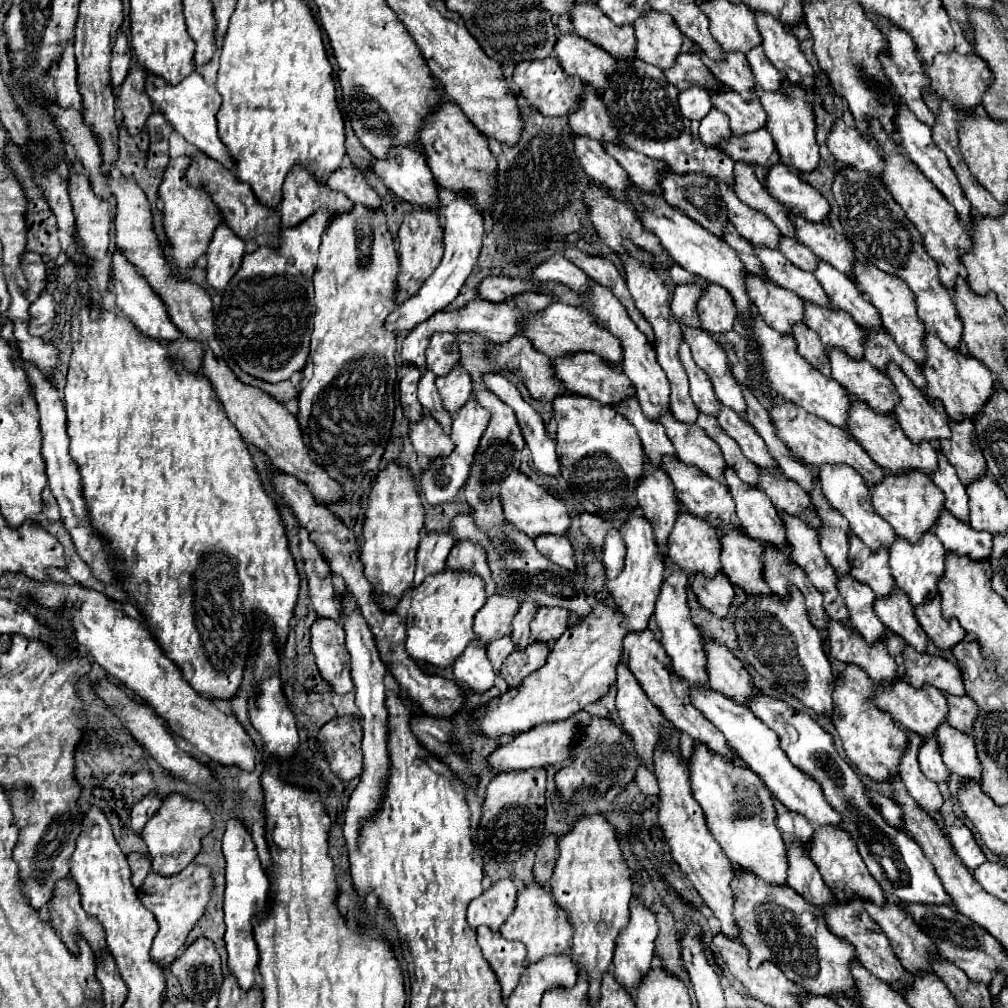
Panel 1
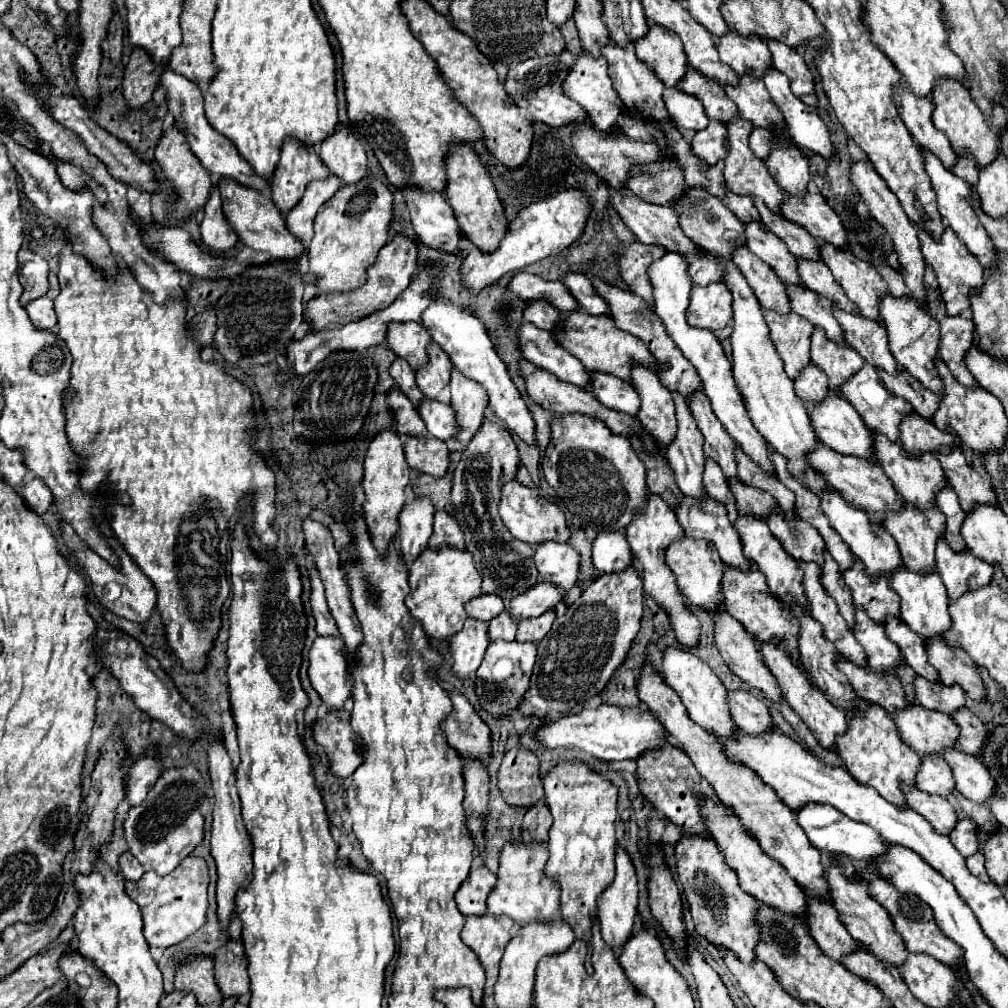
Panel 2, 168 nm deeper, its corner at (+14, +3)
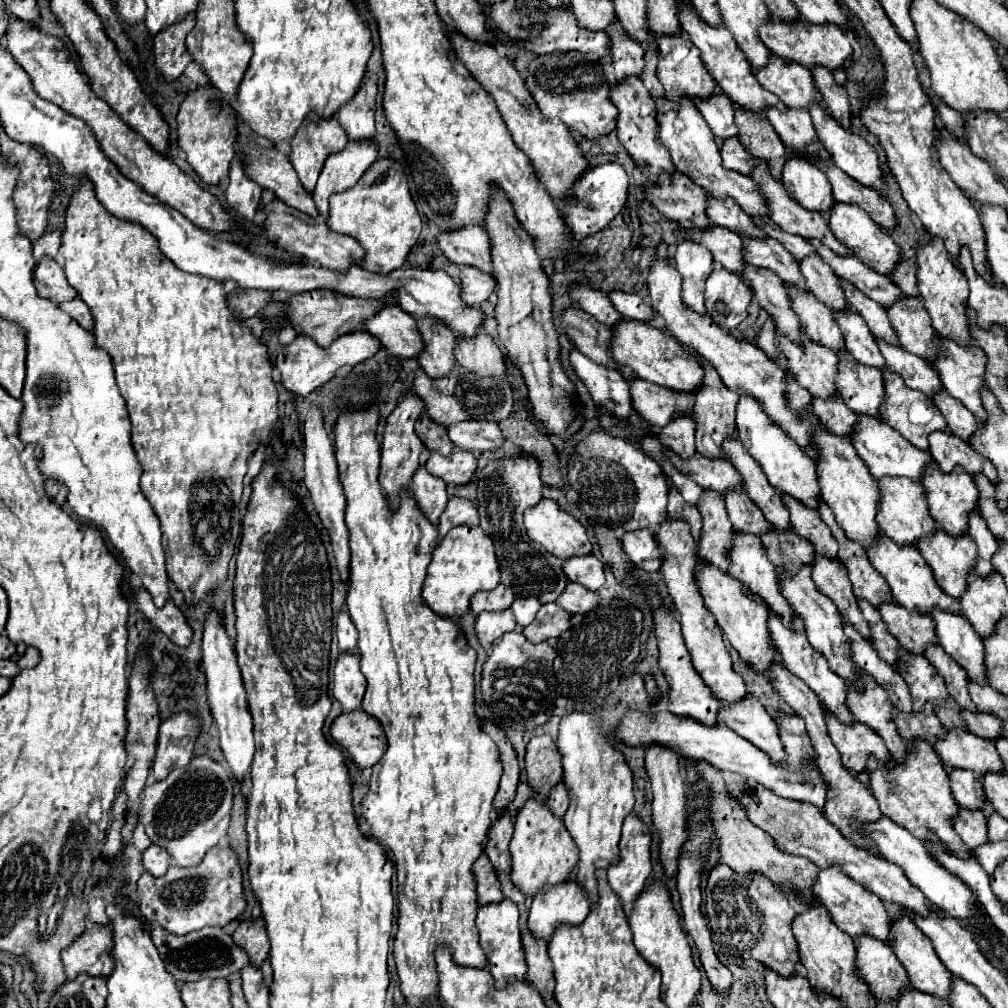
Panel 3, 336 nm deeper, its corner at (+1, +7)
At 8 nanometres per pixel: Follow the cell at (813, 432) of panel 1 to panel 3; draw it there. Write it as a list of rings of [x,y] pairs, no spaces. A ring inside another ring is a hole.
[[[891,477],[891,479],[879,479],[879,489],[881,489],[881,501],[879,501],[879,527],[881,531],[893,539],[897,545],[917,545],[921,539],[929,537],[935,529],[937,523],[929,515],[929,505],[925,497],[925,489],[907,479],[907,477]]]

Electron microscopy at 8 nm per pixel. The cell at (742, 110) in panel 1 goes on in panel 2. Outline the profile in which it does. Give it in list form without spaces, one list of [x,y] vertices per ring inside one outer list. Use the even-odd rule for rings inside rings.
[[[738,115],[726,127],[728,127],[728,153],[726,153],[726,159],[724,159],[726,187],[732,193],[738,193],[738,195],[756,195],[756,197],[762,197],[764,203],[766,203],[766,207],[770,207],[774,213],[780,213],[780,203],[784,199],[782,197],[782,191],[774,183],[774,179],[770,177],[766,163],[762,159],[758,159],[750,151],[750,147],[748,147],[748,135],[750,135],[750,131],[752,131],[754,125]]]

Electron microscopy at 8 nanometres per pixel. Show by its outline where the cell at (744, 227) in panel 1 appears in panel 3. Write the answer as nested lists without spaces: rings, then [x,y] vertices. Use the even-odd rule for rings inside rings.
[[[809,255],[803,263],[799,263],[799,267],[807,281],[807,287],[821,303],[831,307],[833,311],[847,311],[847,301],[841,281],[833,273],[833,269],[827,263],[823,263],[819,255]]]

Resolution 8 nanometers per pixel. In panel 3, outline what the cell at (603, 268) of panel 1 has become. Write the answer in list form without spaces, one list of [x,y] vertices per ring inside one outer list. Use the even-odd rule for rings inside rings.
[[[703,363],[705,369],[705,377],[703,377],[703,387],[699,387],[699,391],[693,391],[689,395],[695,397],[695,421],[697,421],[697,435],[695,435],[695,443],[697,443],[697,453],[709,459],[725,459],[725,451],[723,451],[723,441],[727,437],[731,437],[735,433],[735,407],[739,403],[739,393],[731,393],[727,391],[727,387],[723,387],[723,381],[719,379],[719,375],[715,375],[715,369],[707,363]]]

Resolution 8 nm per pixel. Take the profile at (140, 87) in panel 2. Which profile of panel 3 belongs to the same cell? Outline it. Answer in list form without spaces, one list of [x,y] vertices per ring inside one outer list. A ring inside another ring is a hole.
[[[189,13],[183,21],[173,23],[155,35],[155,67],[165,81],[175,81],[183,75],[185,67],[193,61],[187,51],[185,37],[195,25],[195,13]]]

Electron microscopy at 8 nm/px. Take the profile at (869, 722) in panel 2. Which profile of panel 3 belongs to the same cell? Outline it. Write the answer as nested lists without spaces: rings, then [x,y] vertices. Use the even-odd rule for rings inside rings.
[[[915,741],[913,751],[907,757],[907,763],[895,767],[895,763],[881,765],[869,759],[869,785],[879,801],[881,815],[891,819],[895,825],[907,829],[913,837],[921,839],[923,843],[929,835],[935,833],[939,843],[959,859],[973,857],[973,849],[969,849],[953,829],[953,819],[959,813],[959,805],[951,793],[949,777],[941,765],[939,755],[933,747],[925,741]]]

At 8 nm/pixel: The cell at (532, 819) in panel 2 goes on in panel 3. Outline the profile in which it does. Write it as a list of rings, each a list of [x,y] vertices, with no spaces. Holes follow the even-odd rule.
[[[561,781],[561,783],[557,783],[553,789],[551,789],[551,793],[549,793],[549,797],[547,797],[547,805],[551,807],[551,811],[555,813],[555,815],[565,815],[565,811],[567,811],[567,807],[569,807],[569,797],[567,797],[567,787],[565,787],[565,783]]]

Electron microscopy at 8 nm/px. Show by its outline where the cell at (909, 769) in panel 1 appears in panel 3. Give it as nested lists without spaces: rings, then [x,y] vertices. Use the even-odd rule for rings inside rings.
[[[963,811],[955,817],[955,831],[967,847],[979,847],[989,841],[987,837],[987,819],[981,811]]]

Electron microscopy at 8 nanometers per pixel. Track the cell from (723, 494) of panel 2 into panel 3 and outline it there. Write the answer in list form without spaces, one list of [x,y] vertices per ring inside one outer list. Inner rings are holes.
[[[727,491],[725,493],[725,507],[727,507],[729,519],[733,523],[733,531],[751,533],[757,537],[771,531],[771,525],[763,519],[763,513],[751,503],[751,499],[745,493]]]

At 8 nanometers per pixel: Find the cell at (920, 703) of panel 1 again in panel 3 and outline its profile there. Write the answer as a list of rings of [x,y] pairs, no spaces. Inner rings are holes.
[[[951,729],[947,731],[947,737],[937,741],[935,747],[941,761],[949,763],[957,769],[967,769],[977,775],[987,773],[1003,773],[1003,761],[995,749],[993,741],[979,739],[977,735],[963,731],[963,729]]]

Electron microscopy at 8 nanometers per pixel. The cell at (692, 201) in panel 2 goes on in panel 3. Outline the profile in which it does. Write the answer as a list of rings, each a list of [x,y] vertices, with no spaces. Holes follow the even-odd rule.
[[[767,237],[767,243],[755,243],[751,239],[745,239],[743,243],[745,243],[745,259],[751,265],[769,269],[777,273],[785,283],[791,283],[801,291],[809,291],[799,271],[799,263],[793,259],[793,255],[787,255],[787,251],[783,251],[783,247],[775,243],[775,239]]]

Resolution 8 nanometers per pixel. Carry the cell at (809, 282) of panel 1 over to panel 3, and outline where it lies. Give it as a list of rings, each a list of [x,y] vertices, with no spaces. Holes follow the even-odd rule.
[[[835,313],[835,319],[843,331],[845,337],[845,347],[849,349],[849,353],[857,359],[857,363],[867,365],[867,367],[877,367],[879,371],[887,373],[891,371],[877,347],[877,339],[875,335],[869,331],[867,323],[855,313]]]

